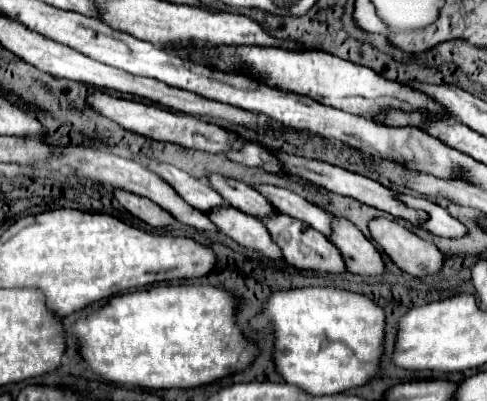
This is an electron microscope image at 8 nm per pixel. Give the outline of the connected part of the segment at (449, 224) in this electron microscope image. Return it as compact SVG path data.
M399 194L401 200L405 200L405 204L409 202L411 208L419 208L425 210L429 214L429 222L427 222L427 230L433 232L435 236L443 236L443 238L463 238L469 234L469 230L457 220L453 218L445 208L441 208L439 204L427 200L425 196L415 196L415 194Z

